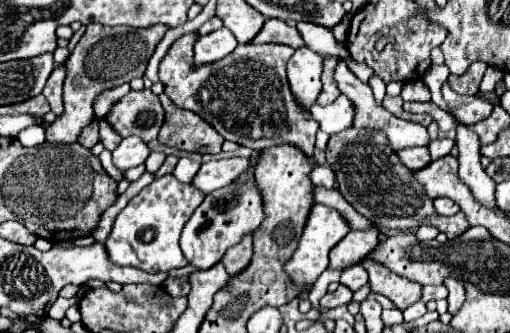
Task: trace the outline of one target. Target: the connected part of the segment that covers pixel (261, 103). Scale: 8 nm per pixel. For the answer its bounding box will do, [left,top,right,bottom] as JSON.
[160,34,318,166]

